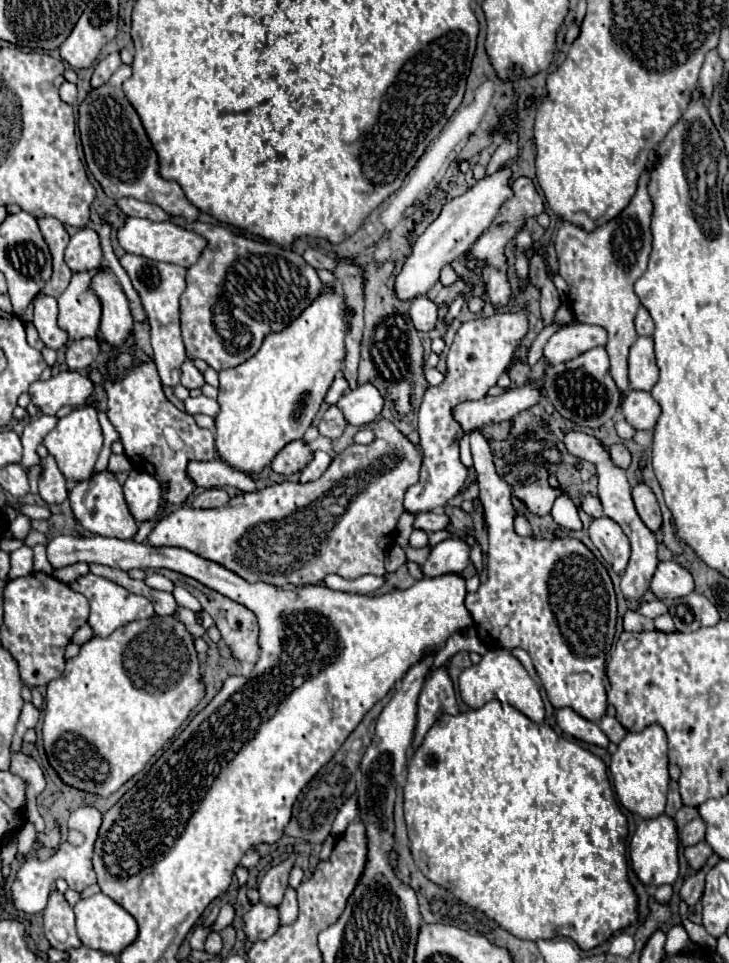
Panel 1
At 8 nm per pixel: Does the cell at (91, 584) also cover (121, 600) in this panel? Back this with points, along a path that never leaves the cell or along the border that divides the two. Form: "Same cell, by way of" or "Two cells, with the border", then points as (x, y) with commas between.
Same cell, by way of (105, 586)

